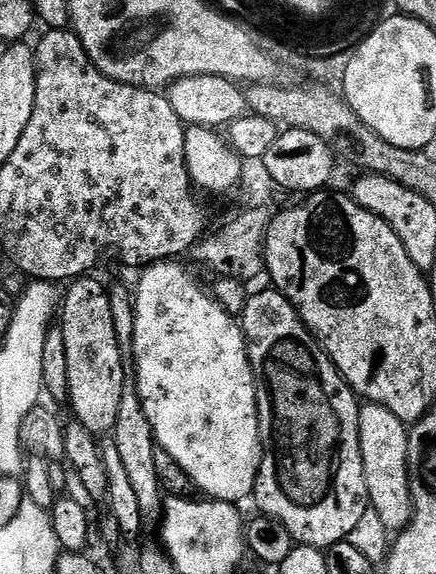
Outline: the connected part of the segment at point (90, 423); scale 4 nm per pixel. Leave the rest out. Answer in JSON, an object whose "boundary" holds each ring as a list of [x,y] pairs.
{"boundary":[[[93,277],[74,279],[68,284],[69,292],[66,295],[64,292],[63,302],[59,307],[59,323],[63,341],[67,345],[67,403],[68,406],[73,406],[72,418],[82,423],[92,435],[101,437],[112,432],[119,417],[119,397],[123,397],[127,363],[115,337],[106,284],[89,278]]]}

